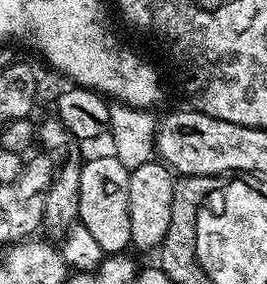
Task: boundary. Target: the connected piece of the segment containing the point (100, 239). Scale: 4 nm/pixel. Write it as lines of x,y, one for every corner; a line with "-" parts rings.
113,153
85,160
80,173
80,209
78,222
92,233
100,249
107,256
125,252
131,246
132,220
128,218
128,181
130,171

